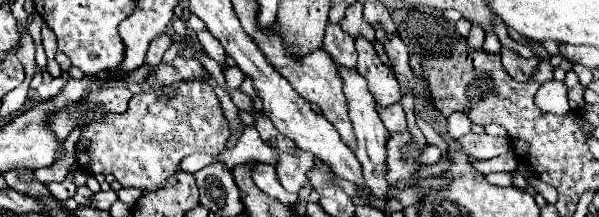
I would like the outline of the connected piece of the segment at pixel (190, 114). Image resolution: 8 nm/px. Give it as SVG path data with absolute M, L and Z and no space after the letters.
M189 80L177 82L177 96L175 98L161 98L157 100L155 90L147 90L139 96L129 100L129 108L123 114L111 114L103 120L89 124L83 128L83 134L77 142L77 164L81 170L91 174L113 174L125 188L137 188L141 192L151 192L161 188L179 166L179 160L193 152L223 152L225 142L231 136L229 124L223 116L221 104L213 92L213 88L203 80Z

